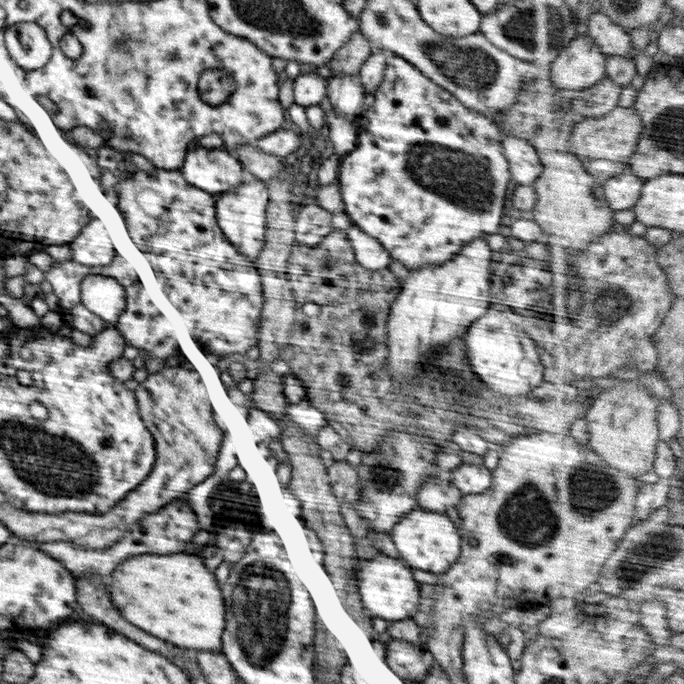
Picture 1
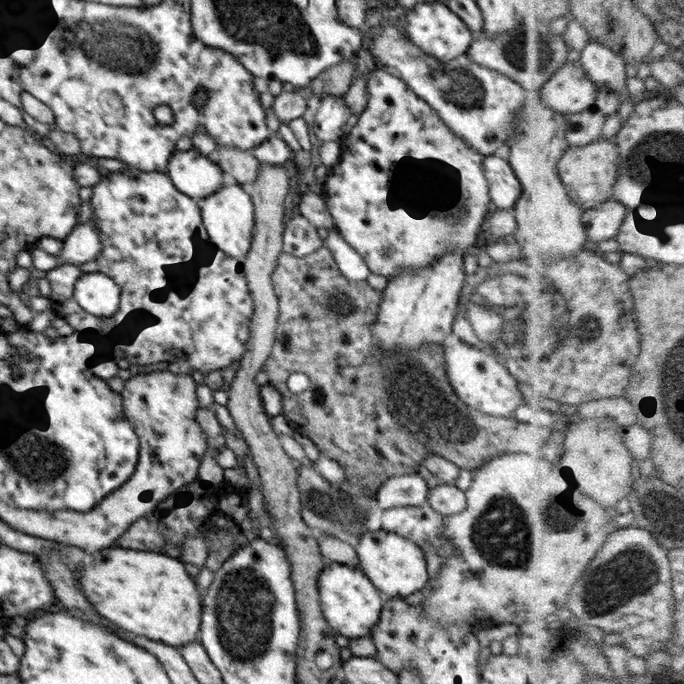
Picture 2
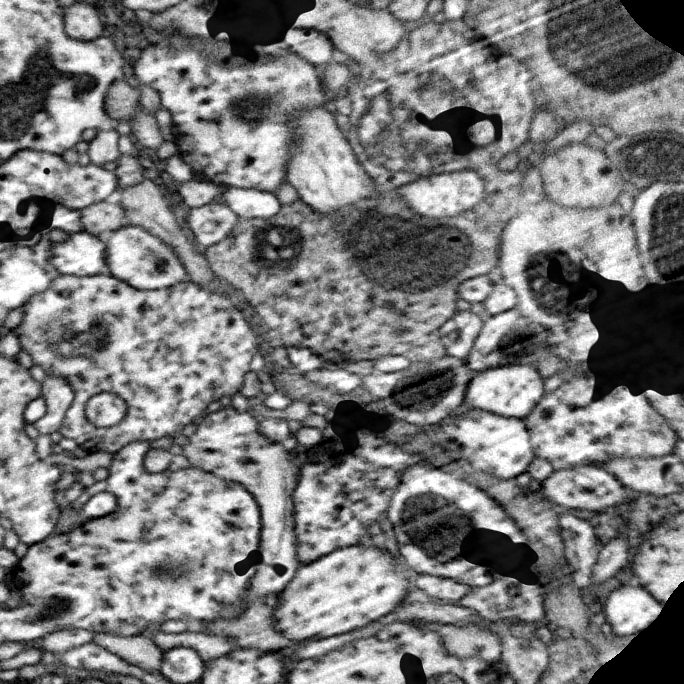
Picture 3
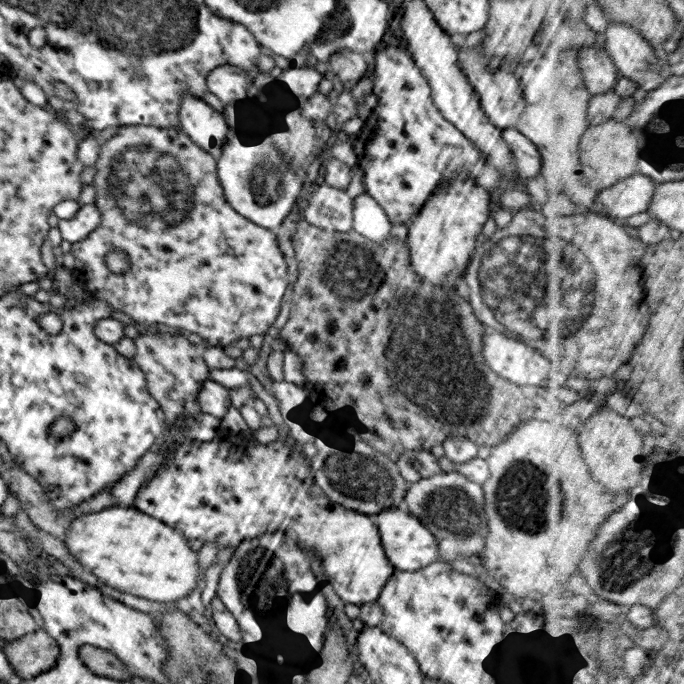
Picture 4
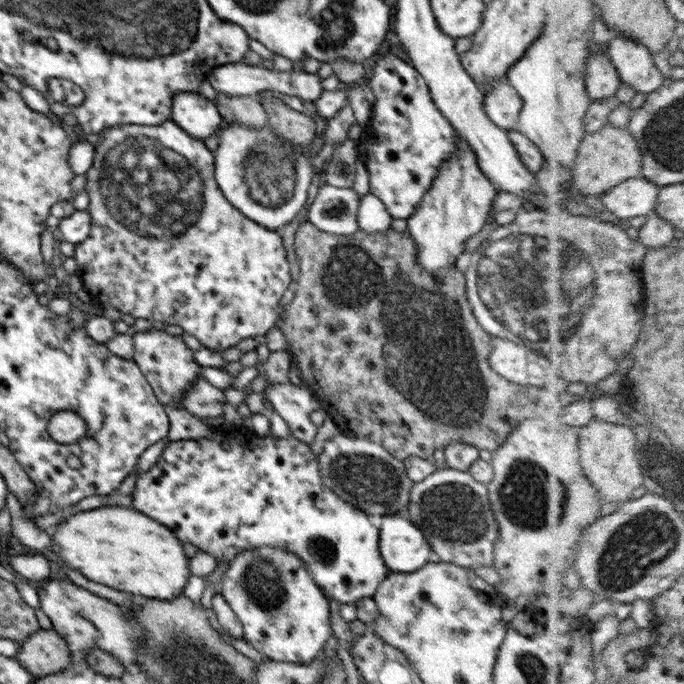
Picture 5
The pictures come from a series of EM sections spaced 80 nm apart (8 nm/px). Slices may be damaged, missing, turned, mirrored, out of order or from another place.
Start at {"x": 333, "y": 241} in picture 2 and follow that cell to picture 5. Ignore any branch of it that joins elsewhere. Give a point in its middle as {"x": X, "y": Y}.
{"x": 374, "y": 218}

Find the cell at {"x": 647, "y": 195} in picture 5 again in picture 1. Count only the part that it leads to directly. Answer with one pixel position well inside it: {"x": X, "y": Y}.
{"x": 624, "y": 191}

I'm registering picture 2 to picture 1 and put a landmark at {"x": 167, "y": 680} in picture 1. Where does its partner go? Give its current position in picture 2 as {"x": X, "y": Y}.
{"x": 148, "y": 678}

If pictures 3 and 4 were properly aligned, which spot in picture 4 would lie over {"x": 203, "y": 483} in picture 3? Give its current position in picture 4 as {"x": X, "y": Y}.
{"x": 132, "y": 381}

